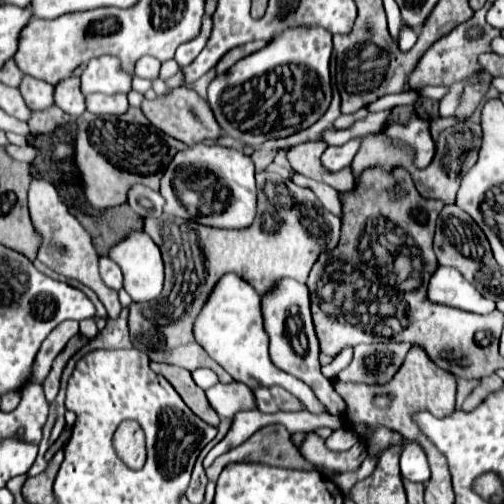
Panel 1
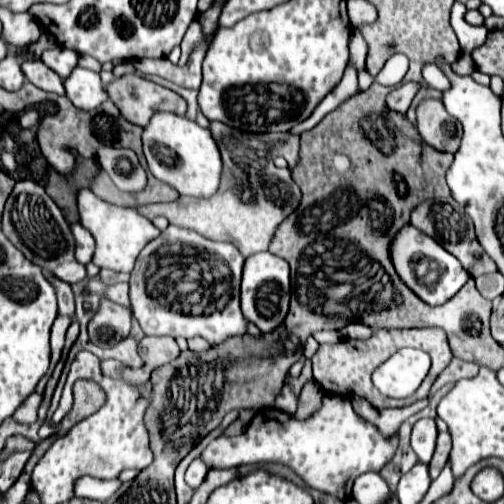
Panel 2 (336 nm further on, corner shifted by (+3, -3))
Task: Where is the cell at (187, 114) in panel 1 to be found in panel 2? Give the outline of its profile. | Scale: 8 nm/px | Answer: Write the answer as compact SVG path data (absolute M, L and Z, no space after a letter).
M135 73L115 79L111 85L107 85L107 93L119 107L121 115L139 127L149 125L149 117L159 111L179 115L187 113L187 103L181 95Z

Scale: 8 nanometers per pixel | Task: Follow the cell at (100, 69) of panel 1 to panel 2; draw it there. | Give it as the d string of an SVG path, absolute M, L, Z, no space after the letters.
M51 47L47 51L41 53L41 61L53 69L55 73L59 73L59 77L69 77L69 73L79 65L79 55L65 49L65 47Z

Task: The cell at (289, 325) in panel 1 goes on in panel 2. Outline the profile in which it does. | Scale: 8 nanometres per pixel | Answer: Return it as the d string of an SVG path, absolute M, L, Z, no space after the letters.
M265 251L251 255L245 261L241 283L241 311L249 323L257 325L263 333L271 333L271 329L277 329L277 325L285 321L289 311L289 297L291 297L289 265L281 257Z

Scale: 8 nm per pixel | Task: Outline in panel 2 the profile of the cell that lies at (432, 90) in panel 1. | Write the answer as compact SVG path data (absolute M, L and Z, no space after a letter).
M455 1L453 5L453 11L451 11L451 27L459 39L459 45L461 45L461 51L465 55L473 53L473 49L481 47L485 43L485 37L487 37L487 29L485 27L473 27L465 21L465 13L467 9Z

